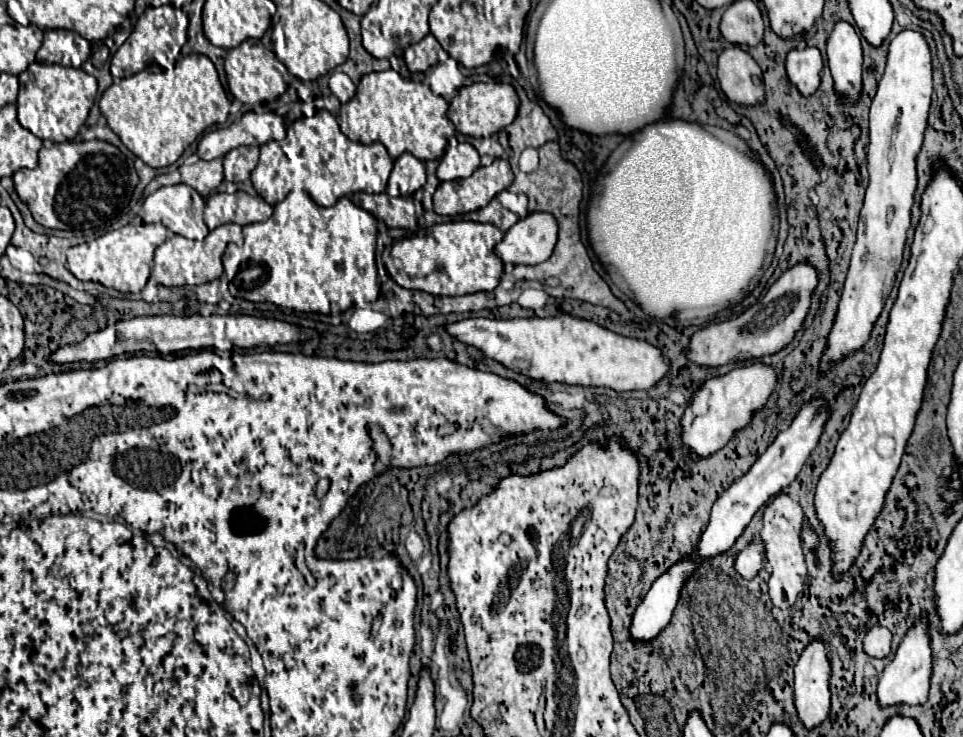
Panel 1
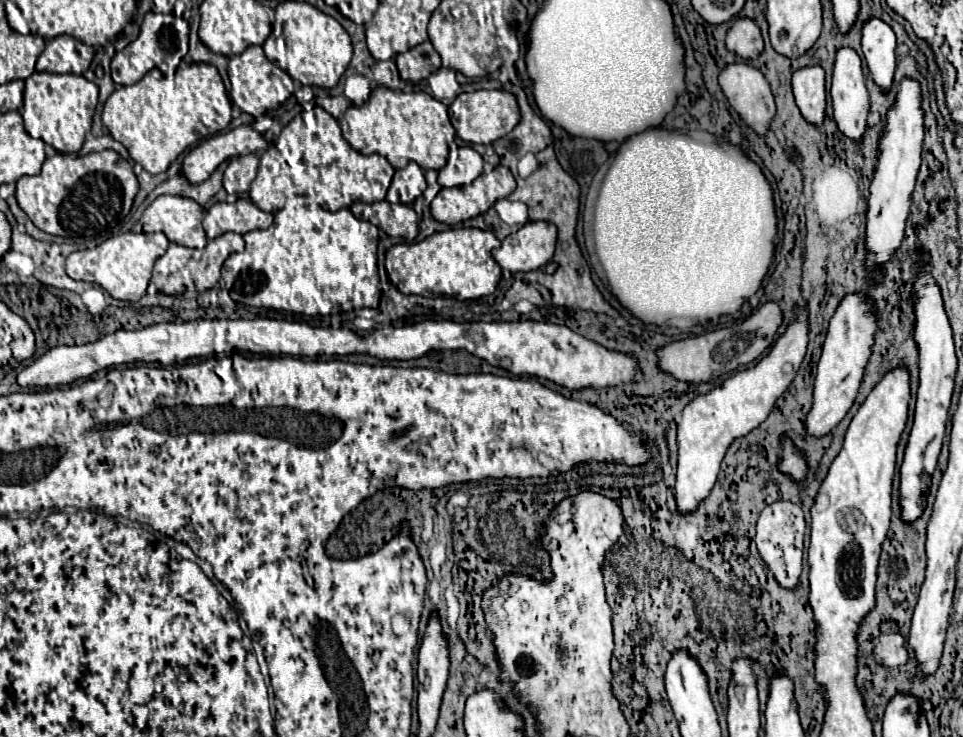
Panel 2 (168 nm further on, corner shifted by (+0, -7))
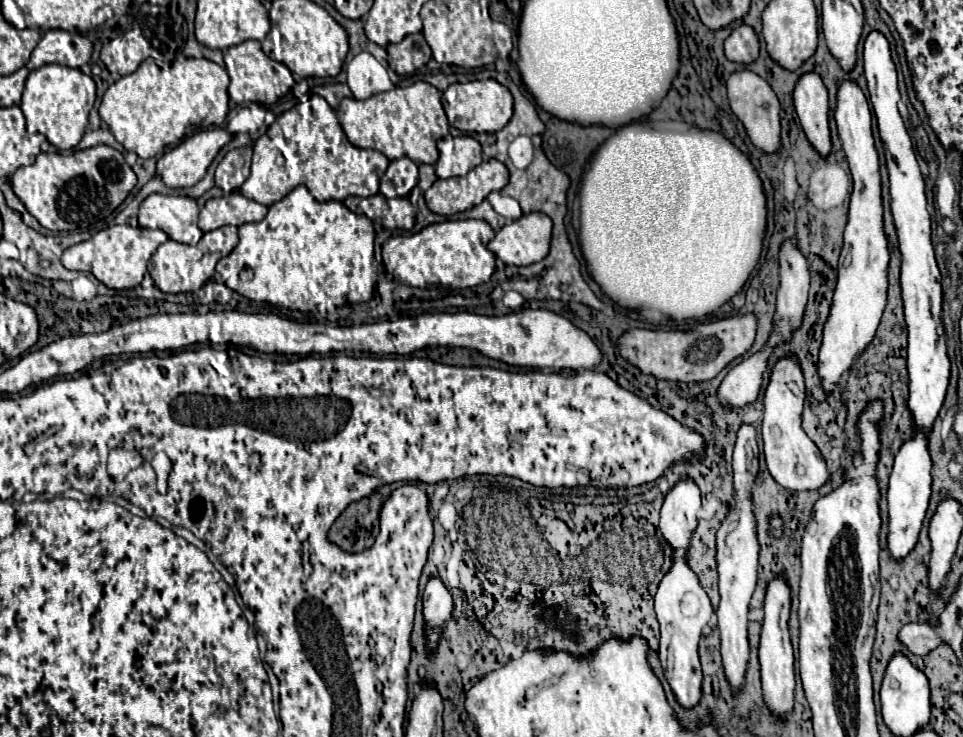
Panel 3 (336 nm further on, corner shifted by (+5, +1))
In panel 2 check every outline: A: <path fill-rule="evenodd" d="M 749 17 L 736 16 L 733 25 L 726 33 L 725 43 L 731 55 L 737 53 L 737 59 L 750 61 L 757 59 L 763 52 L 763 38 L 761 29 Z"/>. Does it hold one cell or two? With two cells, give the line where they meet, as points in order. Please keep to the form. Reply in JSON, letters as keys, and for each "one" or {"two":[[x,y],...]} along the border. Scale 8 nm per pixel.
{"A":"one"}

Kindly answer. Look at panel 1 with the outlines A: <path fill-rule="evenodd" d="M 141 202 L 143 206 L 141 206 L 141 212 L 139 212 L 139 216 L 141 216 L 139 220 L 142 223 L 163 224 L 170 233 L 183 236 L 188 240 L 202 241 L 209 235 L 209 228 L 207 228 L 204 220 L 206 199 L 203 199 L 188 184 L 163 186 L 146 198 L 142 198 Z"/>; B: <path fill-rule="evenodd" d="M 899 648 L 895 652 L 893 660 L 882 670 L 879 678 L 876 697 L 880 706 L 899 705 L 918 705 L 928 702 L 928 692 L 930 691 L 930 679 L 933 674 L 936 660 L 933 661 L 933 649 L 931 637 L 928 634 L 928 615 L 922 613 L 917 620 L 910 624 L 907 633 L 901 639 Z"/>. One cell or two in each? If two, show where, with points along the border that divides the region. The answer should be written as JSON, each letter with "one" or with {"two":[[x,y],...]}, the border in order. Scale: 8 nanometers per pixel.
{"A":"one","B":"one"}

